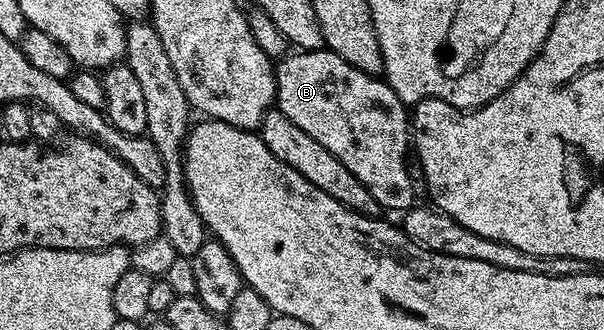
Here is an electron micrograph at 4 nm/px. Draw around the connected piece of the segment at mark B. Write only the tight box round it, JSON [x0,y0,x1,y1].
[274,50,416,214]

